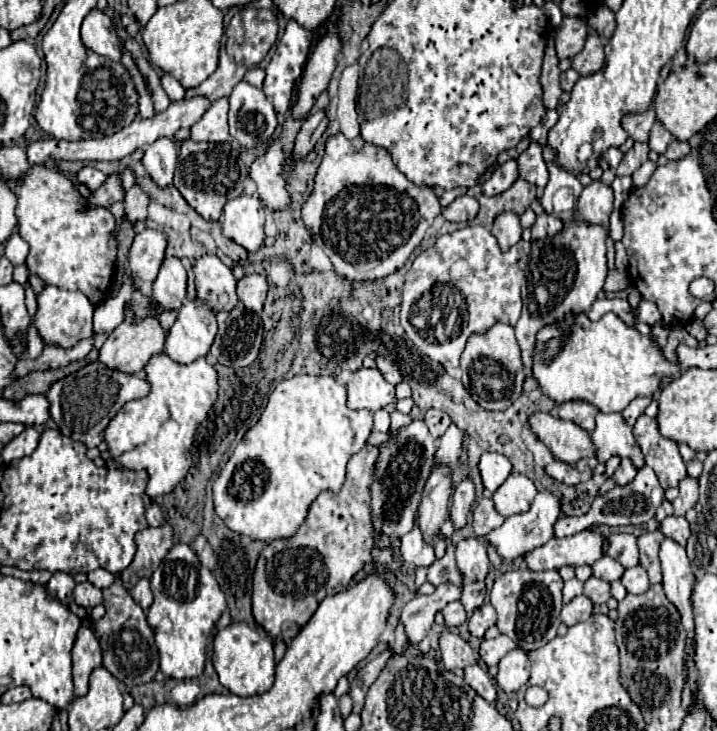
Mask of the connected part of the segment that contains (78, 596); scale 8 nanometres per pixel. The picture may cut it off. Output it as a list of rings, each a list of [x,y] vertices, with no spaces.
[[[78,583],[74,589],[74,601],[84,607],[84,609],[92,609],[96,605],[102,605],[102,591],[96,589],[92,583]]]

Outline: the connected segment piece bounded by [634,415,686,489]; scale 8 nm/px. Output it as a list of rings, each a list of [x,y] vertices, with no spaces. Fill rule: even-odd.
[[[640,415],[634,425],[634,437],[644,453],[646,465],[654,469],[664,489],[676,487],[678,481],[686,477],[686,465],[678,453],[676,441],[660,435],[656,419]]]

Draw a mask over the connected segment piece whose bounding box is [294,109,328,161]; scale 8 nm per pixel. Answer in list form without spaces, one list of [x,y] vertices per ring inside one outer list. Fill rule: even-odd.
[[[318,109],[316,113],[312,113],[304,121],[304,125],[302,125],[302,129],[300,129],[298,137],[296,137],[296,143],[294,143],[294,151],[296,151],[294,161],[308,155],[314,149],[316,141],[322,137],[326,127],[328,127],[328,117],[326,117],[324,109]]]

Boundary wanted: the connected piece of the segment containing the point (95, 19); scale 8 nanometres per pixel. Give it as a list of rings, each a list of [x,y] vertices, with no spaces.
[[[92,9],[82,23],[82,43],[86,49],[94,51],[100,57],[110,61],[122,59],[122,43],[114,31],[114,25],[108,15],[100,9]]]

